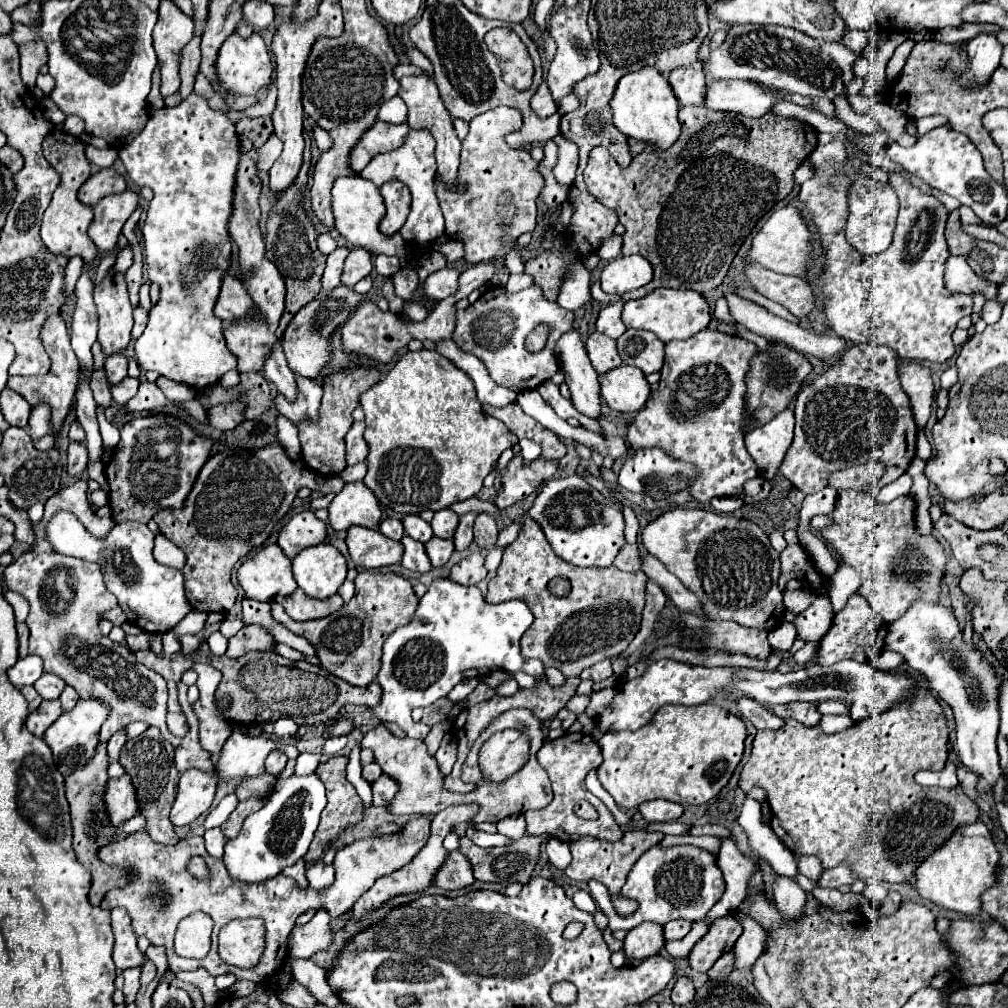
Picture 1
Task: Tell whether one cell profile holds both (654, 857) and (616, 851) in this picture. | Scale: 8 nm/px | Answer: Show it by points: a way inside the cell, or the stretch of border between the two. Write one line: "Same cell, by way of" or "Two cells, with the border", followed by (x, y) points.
Two cells, with the border (635, 910), (637, 910), (637, 902), (621, 896), (621, 890), (626, 882), (628, 871), (631, 871), (633, 864), (649, 848), (660, 844)

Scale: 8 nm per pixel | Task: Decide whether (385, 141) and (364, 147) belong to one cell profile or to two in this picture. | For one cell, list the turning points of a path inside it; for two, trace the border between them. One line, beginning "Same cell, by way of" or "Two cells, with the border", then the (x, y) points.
Same cell, by way of (374, 137)

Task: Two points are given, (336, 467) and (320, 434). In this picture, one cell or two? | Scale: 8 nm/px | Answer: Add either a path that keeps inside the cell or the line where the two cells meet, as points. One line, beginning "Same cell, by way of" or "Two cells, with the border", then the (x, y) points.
Same cell, by way of (328, 450)

